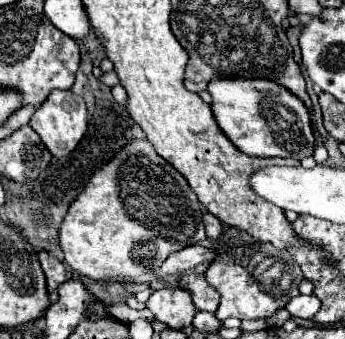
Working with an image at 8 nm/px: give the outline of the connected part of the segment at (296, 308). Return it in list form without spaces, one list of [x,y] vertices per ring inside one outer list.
[[[314,294],[310,296],[296,296],[286,304],[286,310],[296,318],[312,318],[320,310],[320,302]]]

